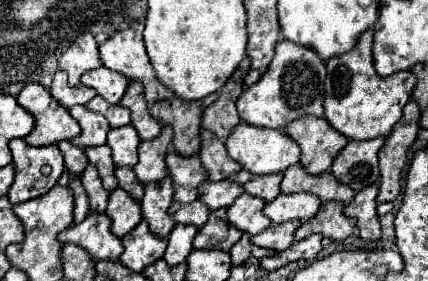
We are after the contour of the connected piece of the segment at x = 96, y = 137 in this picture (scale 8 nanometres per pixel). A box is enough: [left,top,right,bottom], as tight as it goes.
[69,107,111,149]

